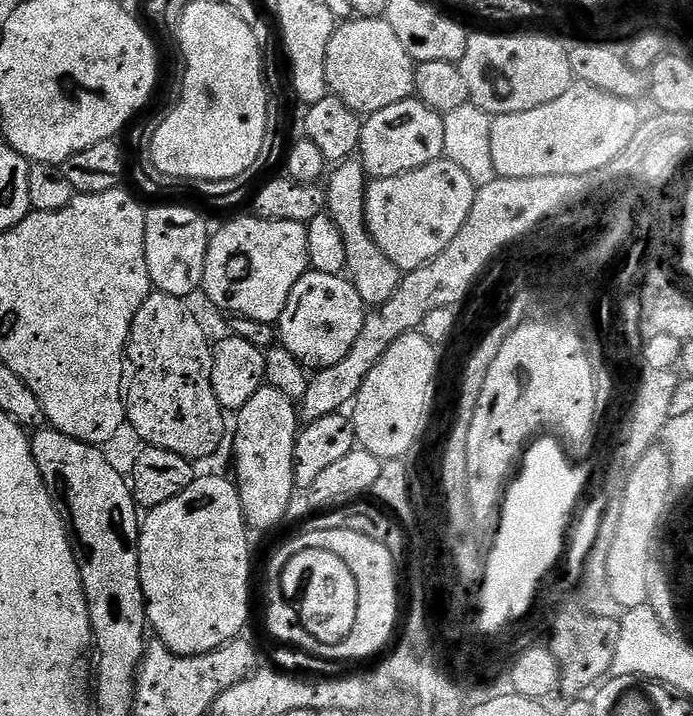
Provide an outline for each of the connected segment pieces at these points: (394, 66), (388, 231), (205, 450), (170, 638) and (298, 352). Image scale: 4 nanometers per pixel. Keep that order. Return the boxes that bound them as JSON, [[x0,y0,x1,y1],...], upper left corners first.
[[326,18,416,117],[363,158,477,273],[126,291,225,462],[140,476,252,656],[278,270,366,370]]

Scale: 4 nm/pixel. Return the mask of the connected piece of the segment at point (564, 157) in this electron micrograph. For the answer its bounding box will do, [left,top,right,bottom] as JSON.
[490,79,642,180]

